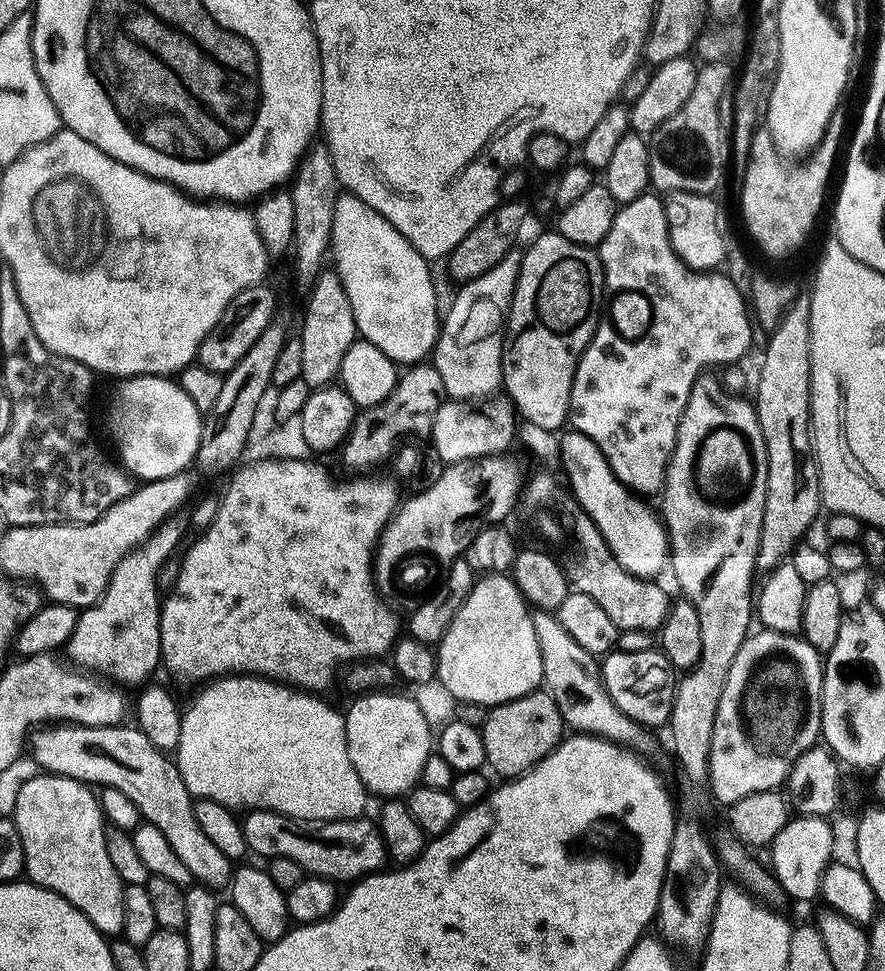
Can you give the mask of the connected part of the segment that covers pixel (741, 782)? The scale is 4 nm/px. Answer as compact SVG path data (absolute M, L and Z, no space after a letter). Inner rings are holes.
M762 630L749 635L734 660L723 687L711 742L710 792L725 806L742 802L750 794L775 792L789 779L793 765L821 743L825 661L813 644L794 634Z

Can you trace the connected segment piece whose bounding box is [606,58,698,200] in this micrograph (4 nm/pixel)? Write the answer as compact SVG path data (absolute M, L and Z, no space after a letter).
M692 58L666 62L655 71L652 81L647 87L646 94L643 94L642 98L638 98L631 105L632 132L628 133L618 144L618 148L616 148L616 152L614 152L614 156L612 156L612 160L606 169L607 175L624 176L618 179L616 184L614 183L617 199L622 200L627 196L639 195L649 187L648 154L650 150L647 141L644 142L636 134L637 132L649 132L649 134L659 132L664 123L670 118L674 118L674 114L678 114L678 110L682 110L682 106L686 106L686 102L690 102L690 96L694 94L697 71L698 64L695 64Z

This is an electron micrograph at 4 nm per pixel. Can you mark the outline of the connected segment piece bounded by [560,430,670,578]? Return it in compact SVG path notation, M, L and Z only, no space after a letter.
M568 430L563 433L560 446L563 475L568 475L569 486L577 502L584 507L581 509L596 523L624 571L637 578L667 573L670 568L670 537L663 519L657 513L655 516L639 495L633 494L617 480L606 458L590 438L581 432Z

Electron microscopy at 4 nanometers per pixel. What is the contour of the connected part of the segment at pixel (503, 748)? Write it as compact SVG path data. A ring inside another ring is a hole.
M537 690L521 700L493 707L482 731L488 755L487 767L492 767L500 776L508 776L504 778L519 778L528 775L560 747L566 736L566 725L555 698L547 691Z

